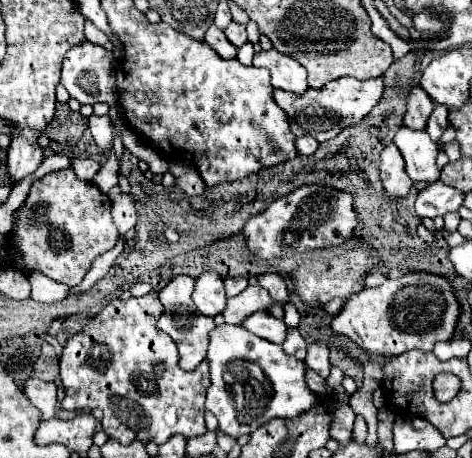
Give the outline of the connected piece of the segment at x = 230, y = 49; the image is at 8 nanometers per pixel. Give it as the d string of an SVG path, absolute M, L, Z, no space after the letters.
M210 26L208 28L208 32L206 32L206 38L204 38L222 58L226 58L226 60L230 60L230 58L236 58L236 46L234 44L230 44L230 40L226 40L226 36L224 36L224 32L218 28L218 26Z

